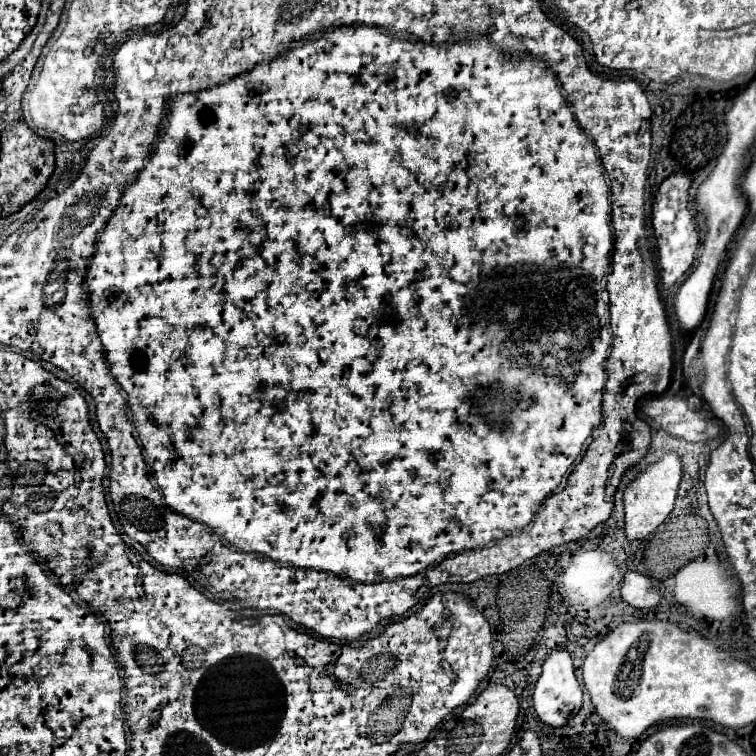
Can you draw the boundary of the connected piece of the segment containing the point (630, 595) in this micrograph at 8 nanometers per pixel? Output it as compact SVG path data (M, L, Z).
M636 571L626 573L620 593L622 599L634 609L656 609L656 605L660 603L660 593L656 589L656 583L650 577L644 577L642 573Z

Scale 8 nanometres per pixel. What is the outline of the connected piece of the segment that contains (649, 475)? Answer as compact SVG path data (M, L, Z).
M676 453L664 455L660 461L642 471L634 483L624 491L624 511L626 511L626 537L630 541L644 541L650 533L662 525L674 509L674 499L678 483L682 479L682 465Z

